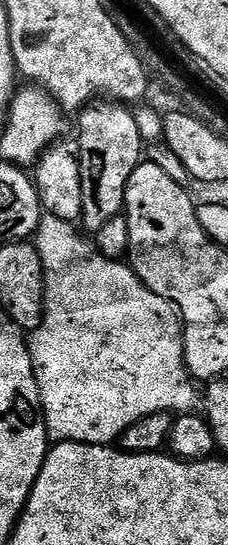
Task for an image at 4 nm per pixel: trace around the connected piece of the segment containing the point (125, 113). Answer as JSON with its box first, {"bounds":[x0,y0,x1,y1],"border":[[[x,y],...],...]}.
{"bounds":[77,101,145,233],"border":[[[93,101],[83,109],[78,119],[77,146],[79,164],[83,169],[81,223],[88,232],[98,233],[102,227],[109,225],[109,221],[113,221],[113,217],[124,214],[129,177],[133,177],[133,169],[137,169],[144,158],[145,142],[137,129],[134,110],[118,101]]]}

